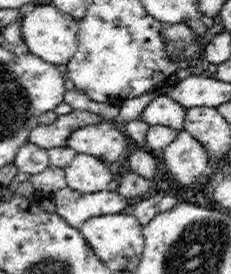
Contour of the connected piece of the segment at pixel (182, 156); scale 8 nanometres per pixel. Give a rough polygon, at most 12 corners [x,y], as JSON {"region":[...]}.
{"region":[[185,129],[163,148],[183,188],[207,179],[208,151]]}

